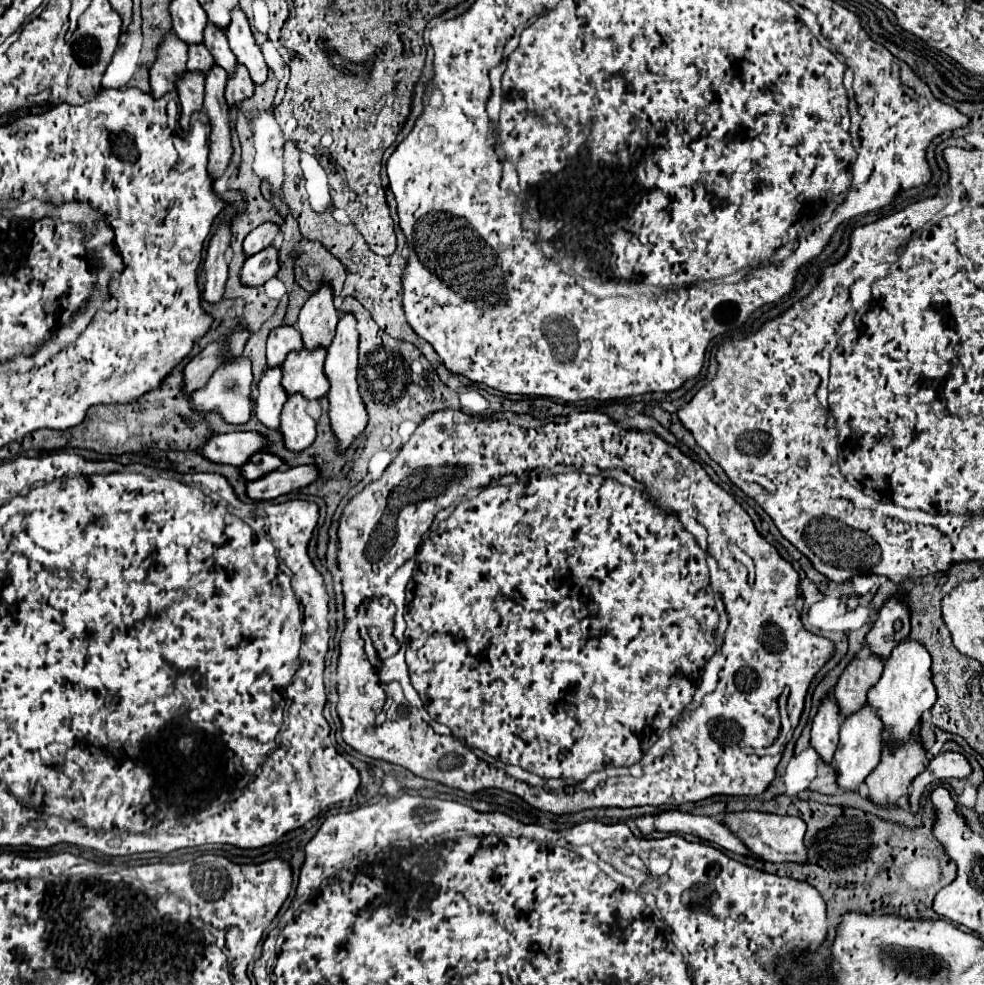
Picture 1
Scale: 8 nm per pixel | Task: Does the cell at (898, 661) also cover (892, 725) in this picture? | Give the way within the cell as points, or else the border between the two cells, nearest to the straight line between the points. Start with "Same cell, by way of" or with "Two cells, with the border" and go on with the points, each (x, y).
Same cell, by way of (898, 692)

